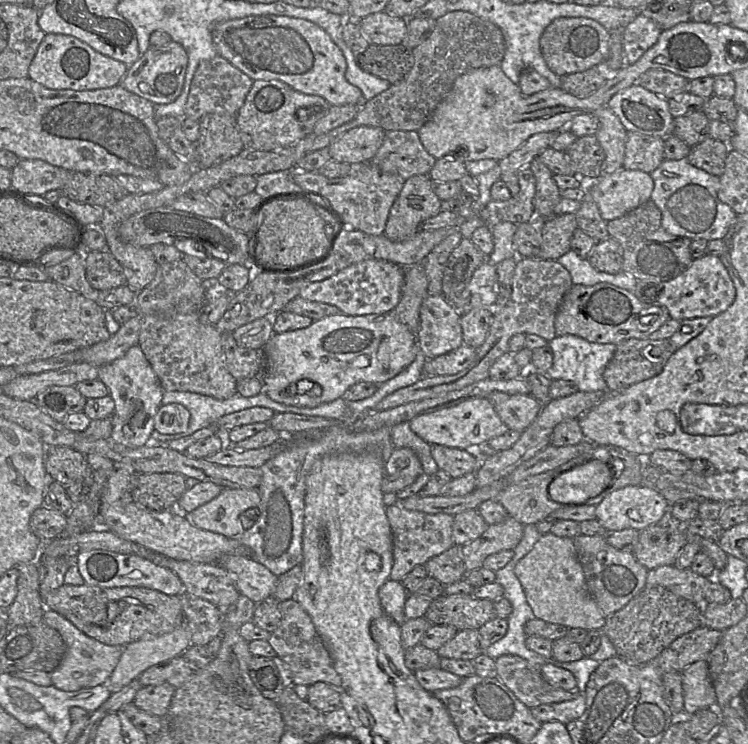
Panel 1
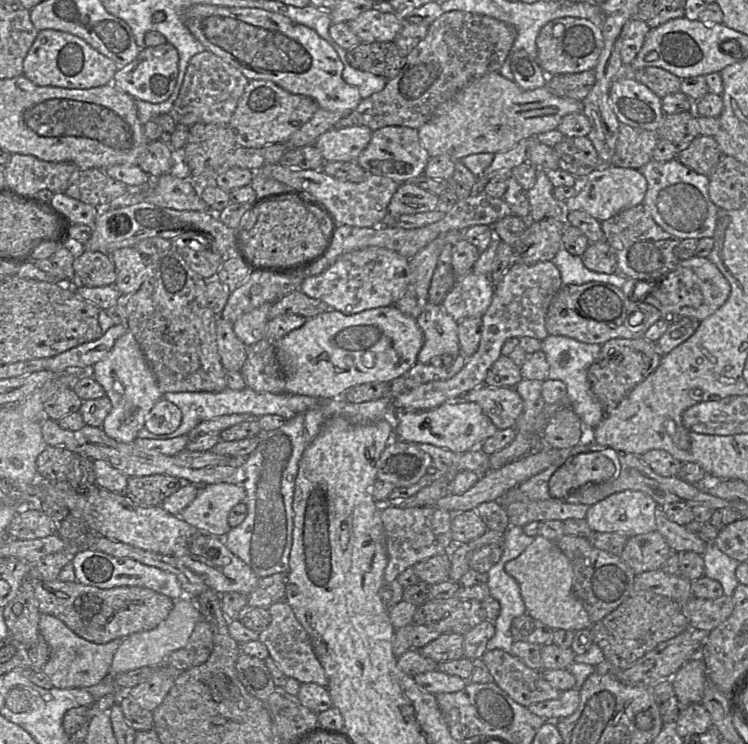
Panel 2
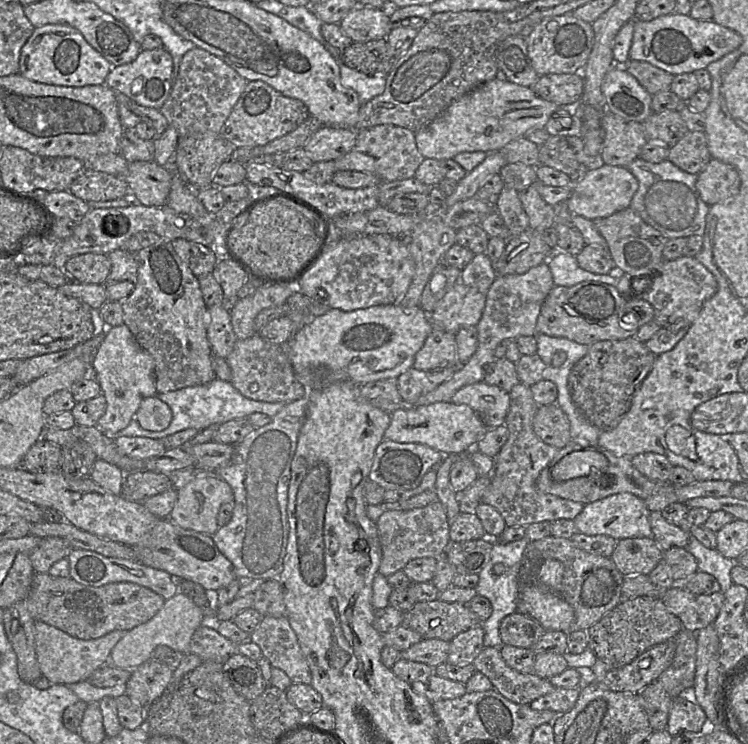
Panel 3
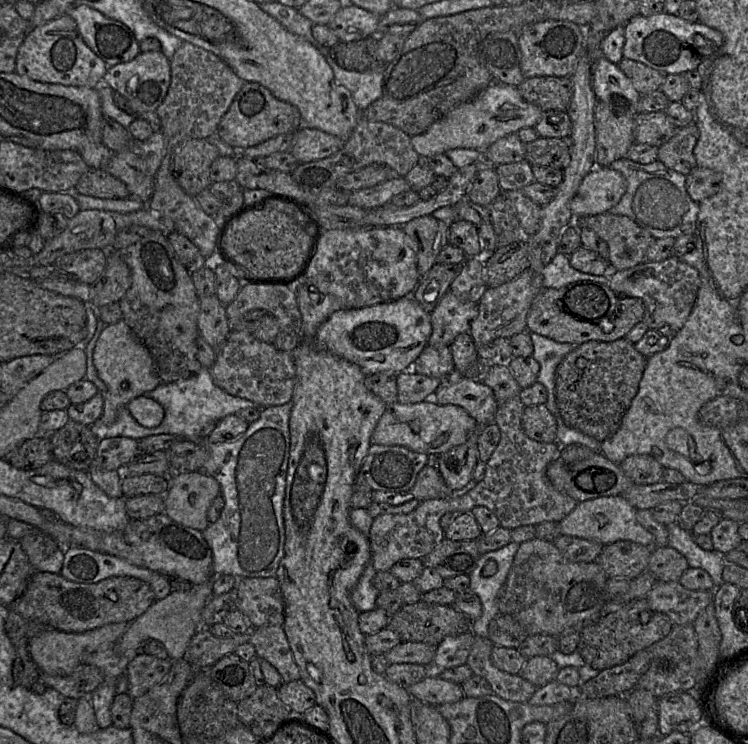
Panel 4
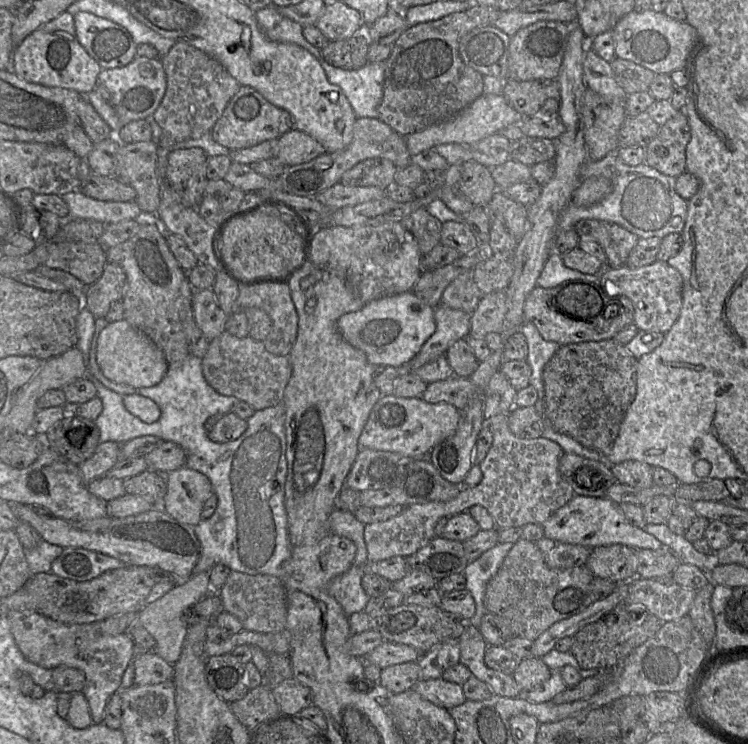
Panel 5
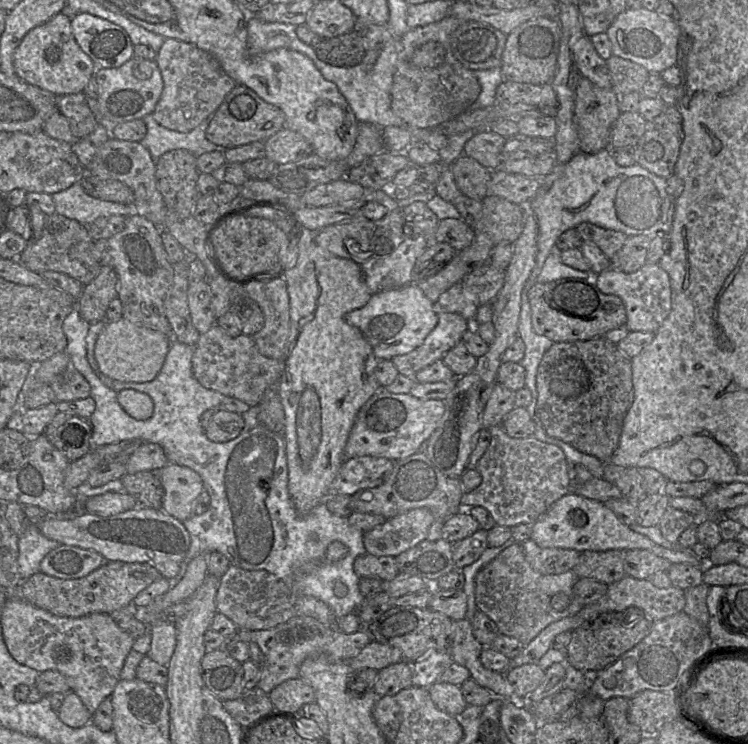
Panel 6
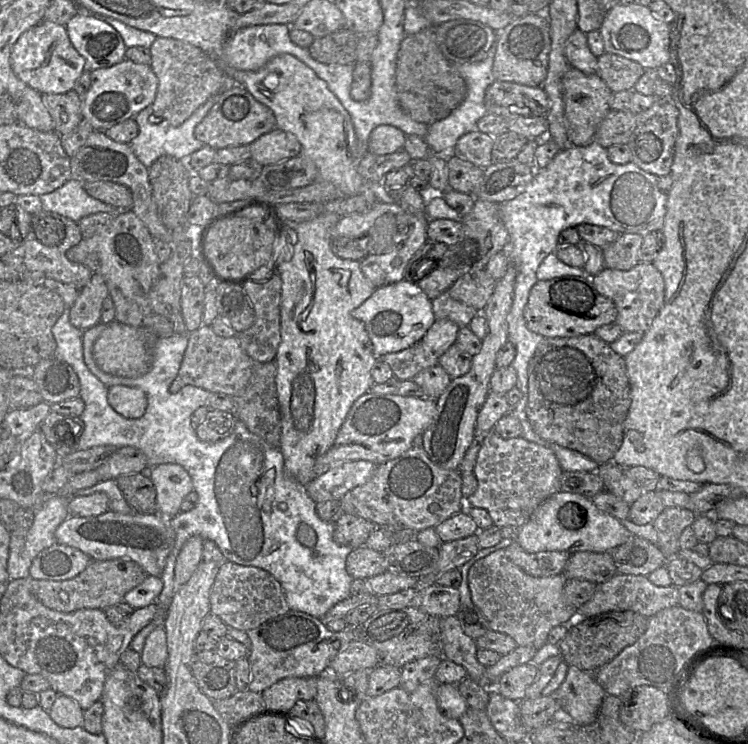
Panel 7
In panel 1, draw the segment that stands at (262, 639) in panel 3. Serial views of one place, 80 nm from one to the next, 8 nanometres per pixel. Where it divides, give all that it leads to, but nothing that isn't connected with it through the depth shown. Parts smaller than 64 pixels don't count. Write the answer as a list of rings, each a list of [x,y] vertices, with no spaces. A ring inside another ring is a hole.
[[[293,598],[278,602],[278,609],[281,621],[278,628],[271,633],[268,642],[277,657],[289,667],[293,684],[310,686],[316,682],[324,682],[339,687],[341,677],[334,669],[330,654],[307,612]]]

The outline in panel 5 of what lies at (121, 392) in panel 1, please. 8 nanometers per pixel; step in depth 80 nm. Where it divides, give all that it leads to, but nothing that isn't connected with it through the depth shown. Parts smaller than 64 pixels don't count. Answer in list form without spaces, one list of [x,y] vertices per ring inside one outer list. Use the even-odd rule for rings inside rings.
[[[124,319],[108,323],[100,332],[97,339],[96,362],[107,379],[133,388],[158,384],[168,367],[163,352],[154,342]]]

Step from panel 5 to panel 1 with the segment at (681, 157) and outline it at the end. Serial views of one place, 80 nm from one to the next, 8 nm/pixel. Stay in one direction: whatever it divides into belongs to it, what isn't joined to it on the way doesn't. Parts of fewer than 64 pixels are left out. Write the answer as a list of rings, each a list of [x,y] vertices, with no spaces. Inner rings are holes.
[[[708,138],[690,147],[686,159],[692,166],[719,178],[725,171],[725,160],[729,152],[730,147],[726,144]]]

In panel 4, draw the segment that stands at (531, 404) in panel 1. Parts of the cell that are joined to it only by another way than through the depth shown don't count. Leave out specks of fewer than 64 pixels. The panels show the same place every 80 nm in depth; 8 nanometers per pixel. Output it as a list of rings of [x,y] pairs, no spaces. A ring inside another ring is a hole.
[[[454,372],[428,399],[440,405],[457,405],[465,409],[485,427],[495,422],[499,408],[493,390],[479,379],[464,377]]]

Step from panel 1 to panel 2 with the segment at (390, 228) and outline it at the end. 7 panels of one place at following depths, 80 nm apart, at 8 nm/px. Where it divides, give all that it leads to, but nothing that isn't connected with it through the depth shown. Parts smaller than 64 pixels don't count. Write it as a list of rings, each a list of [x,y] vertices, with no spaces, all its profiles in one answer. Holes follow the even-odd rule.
[[[404,182],[393,195],[388,214],[401,216],[433,212],[437,210],[438,202],[436,194],[423,190],[414,183]]]

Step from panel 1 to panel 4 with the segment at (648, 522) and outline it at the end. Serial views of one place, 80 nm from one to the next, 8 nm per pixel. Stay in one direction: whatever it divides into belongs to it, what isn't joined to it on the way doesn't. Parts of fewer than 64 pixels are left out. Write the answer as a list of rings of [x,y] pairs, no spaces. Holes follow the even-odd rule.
[[[621,495],[586,500],[579,502],[574,510],[559,521],[560,531],[562,535],[593,540],[604,545],[627,540],[656,547],[655,537],[639,524],[636,512],[637,509]]]

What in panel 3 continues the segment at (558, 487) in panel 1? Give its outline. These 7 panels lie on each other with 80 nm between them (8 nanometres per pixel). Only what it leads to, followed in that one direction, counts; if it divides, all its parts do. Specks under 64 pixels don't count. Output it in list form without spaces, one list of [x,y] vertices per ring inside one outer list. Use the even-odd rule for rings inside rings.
[[[575,451],[564,457],[552,470],[552,478],[562,482],[587,476],[608,466],[606,456],[598,451]]]

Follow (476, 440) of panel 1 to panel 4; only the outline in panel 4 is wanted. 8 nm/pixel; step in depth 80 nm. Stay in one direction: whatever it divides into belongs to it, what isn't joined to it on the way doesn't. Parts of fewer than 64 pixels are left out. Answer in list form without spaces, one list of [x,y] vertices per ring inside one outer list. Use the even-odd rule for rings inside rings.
[[[433,400],[415,404],[396,402],[386,406],[373,431],[371,443],[403,446],[418,453],[439,455],[466,442],[478,427],[477,421],[457,405],[440,405]]]

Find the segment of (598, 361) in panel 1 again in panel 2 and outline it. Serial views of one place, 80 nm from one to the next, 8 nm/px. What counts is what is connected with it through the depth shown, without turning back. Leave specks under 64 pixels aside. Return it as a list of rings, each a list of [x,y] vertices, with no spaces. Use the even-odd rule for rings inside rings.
[[[550,334],[541,343],[541,350],[545,353],[549,363],[546,379],[561,380],[565,383],[567,387],[565,401],[568,407],[580,418],[583,426],[593,430],[606,415],[601,402],[593,393],[587,377],[588,369],[598,357],[601,345],[583,343],[568,336]]]

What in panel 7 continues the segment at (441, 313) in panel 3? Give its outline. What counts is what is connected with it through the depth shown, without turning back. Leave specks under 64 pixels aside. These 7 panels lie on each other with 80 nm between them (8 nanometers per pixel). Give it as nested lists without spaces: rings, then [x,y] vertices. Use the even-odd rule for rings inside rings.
[[[436,319],[425,335],[411,347],[378,359],[387,363],[395,378],[412,380],[420,371],[438,364],[439,358],[456,343],[460,327],[447,319]]]

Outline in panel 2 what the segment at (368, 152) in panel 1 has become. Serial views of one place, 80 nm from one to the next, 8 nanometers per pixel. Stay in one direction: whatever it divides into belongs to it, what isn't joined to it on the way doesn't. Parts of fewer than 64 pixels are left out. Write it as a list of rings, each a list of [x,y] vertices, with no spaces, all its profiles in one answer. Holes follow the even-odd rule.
[[[365,126],[332,128],[313,144],[325,162],[356,162],[371,140],[372,130]]]

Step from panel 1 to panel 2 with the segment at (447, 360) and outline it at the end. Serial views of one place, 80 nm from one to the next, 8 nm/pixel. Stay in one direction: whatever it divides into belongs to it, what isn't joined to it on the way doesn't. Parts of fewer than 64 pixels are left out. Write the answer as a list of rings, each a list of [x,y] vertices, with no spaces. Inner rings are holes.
[[[459,353],[455,358],[453,356],[441,356],[434,360],[434,363],[416,363],[403,375],[406,390],[416,388],[428,382],[450,379],[463,368],[466,360],[467,357]],[[444,358],[453,358],[455,361],[450,361],[450,363],[445,365],[438,364]]]

